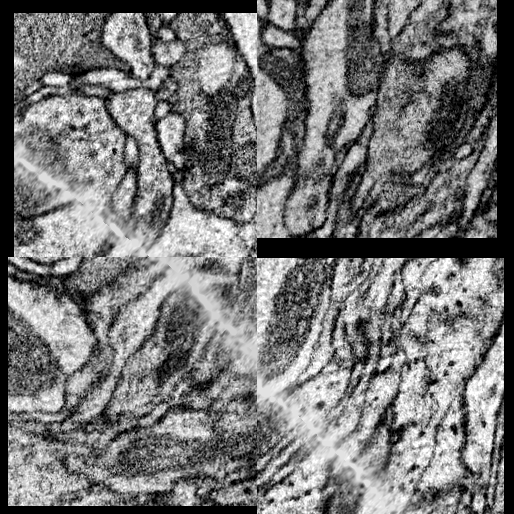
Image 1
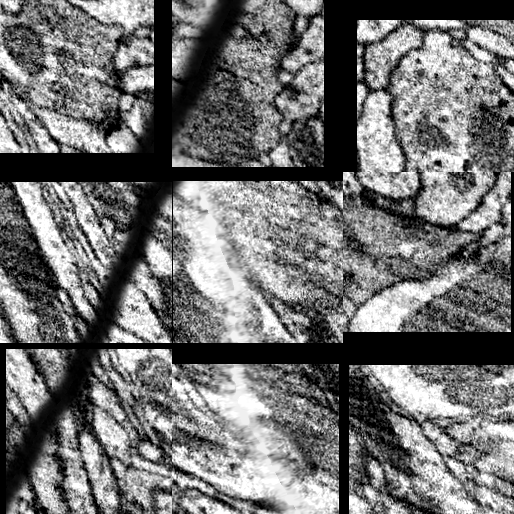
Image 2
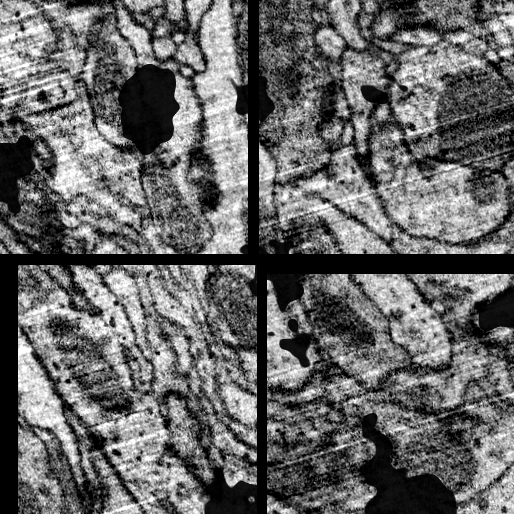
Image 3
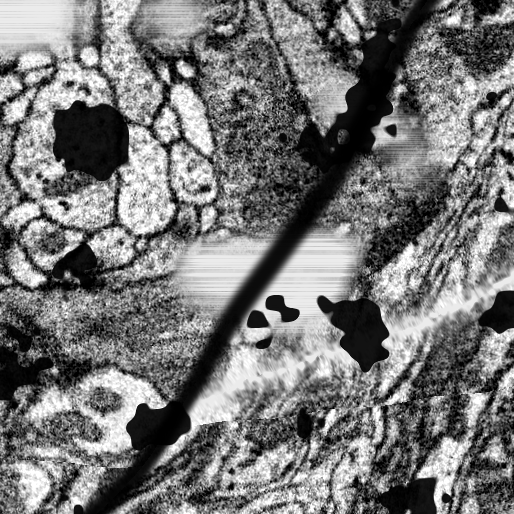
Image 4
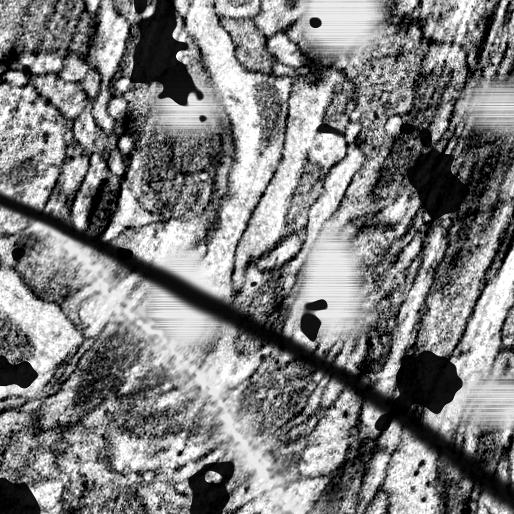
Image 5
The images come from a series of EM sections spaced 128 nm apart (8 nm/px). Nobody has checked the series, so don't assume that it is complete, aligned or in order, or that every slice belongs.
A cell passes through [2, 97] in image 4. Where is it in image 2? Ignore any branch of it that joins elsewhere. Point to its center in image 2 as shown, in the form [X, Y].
[497, 45]

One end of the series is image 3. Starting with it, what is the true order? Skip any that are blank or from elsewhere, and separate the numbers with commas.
3, 1, 5, 2, 4

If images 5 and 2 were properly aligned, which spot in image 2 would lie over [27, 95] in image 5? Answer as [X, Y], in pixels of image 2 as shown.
[415, 52]

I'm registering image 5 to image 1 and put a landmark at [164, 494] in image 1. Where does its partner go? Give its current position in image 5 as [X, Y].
[118, 466]

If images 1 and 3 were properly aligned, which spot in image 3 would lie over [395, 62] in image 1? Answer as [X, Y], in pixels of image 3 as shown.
[70, 104]

